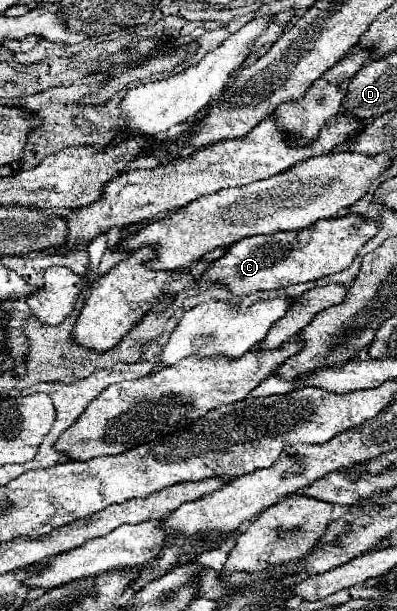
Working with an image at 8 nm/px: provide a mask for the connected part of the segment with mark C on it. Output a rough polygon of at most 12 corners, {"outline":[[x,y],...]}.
{"outline":[[377,218],[235,242],[203,280],[233,296],[345,270]]}

